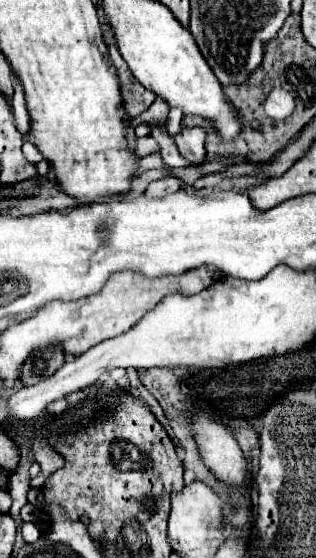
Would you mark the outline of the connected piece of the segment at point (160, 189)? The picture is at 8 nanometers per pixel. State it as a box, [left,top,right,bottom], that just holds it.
[145,177,181,197]

